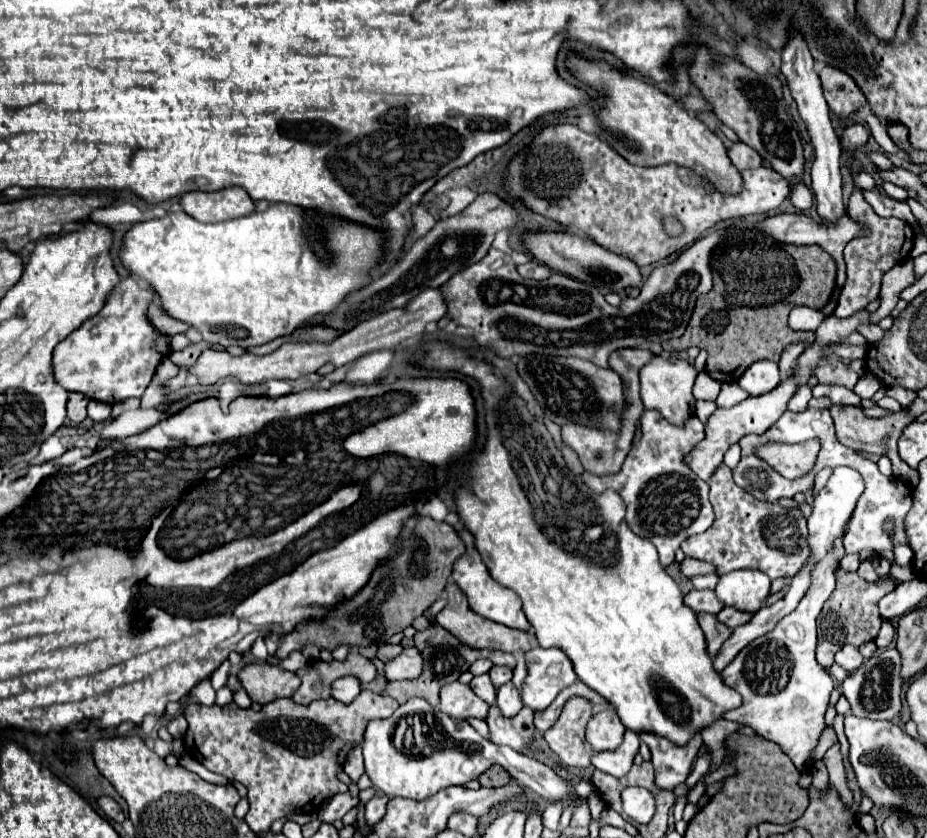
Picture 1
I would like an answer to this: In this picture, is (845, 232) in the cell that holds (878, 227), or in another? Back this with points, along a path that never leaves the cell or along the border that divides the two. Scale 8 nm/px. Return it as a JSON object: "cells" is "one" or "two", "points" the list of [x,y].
{"cells":"two","points":[[840,289],[845,286],[847,281],[847,265],[844,257],[845,246],[855,238],[868,235],[866,226],[846,213]]}

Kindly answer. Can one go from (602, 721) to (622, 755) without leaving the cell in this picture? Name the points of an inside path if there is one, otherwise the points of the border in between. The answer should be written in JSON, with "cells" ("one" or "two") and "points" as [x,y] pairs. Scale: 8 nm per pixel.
{"cells":"two","points":[[594,751],[602,752],[605,750],[615,750],[615,748],[617,746],[620,746],[620,743],[623,741],[626,728]]}

